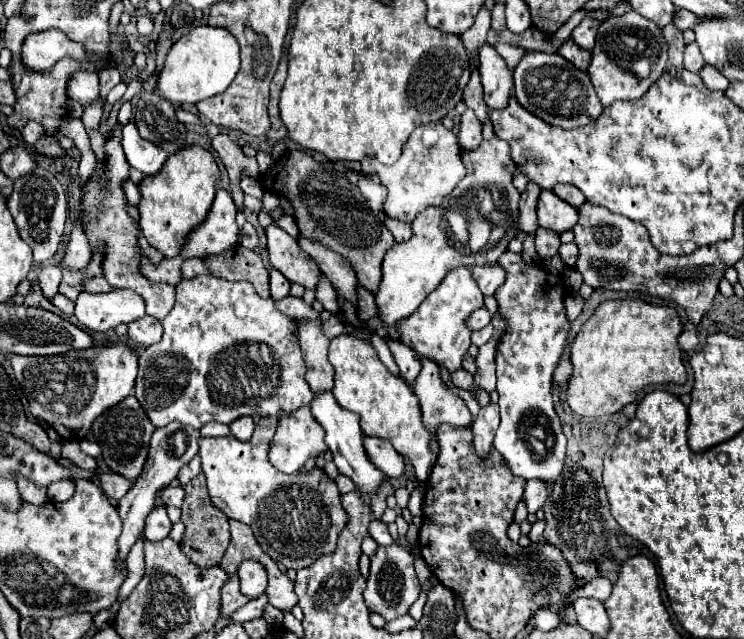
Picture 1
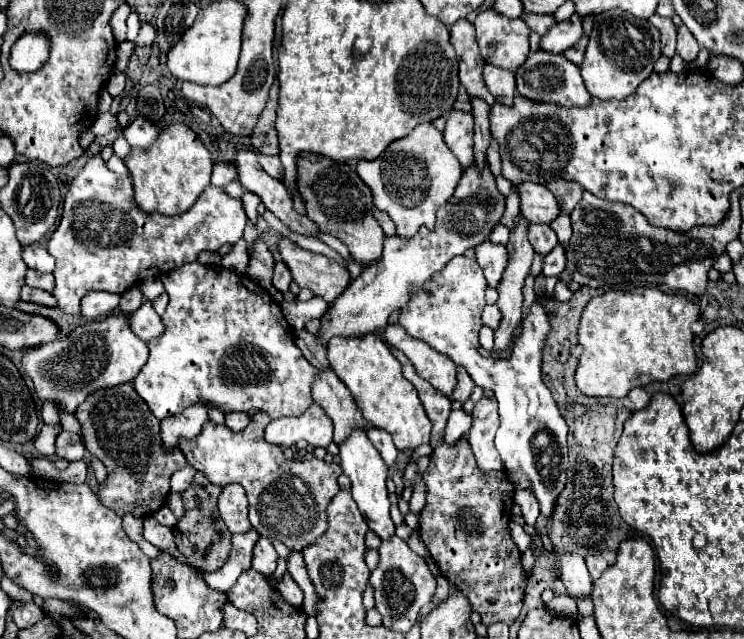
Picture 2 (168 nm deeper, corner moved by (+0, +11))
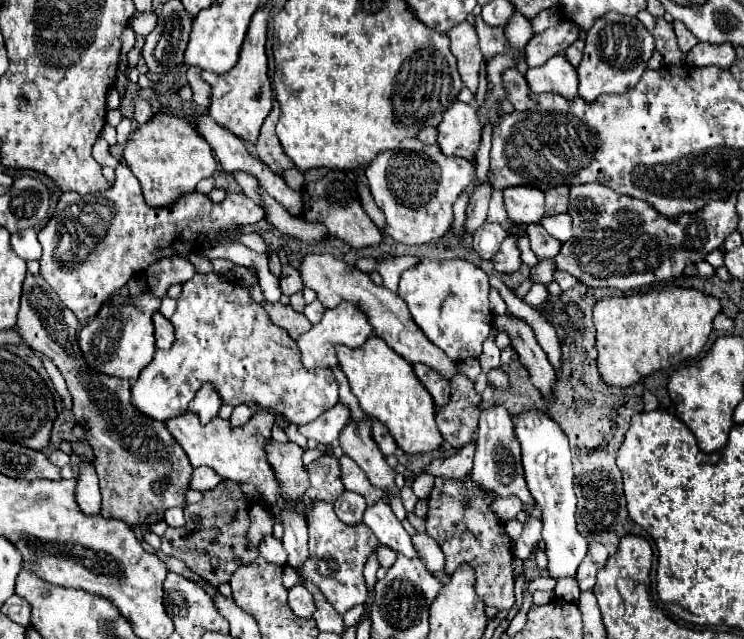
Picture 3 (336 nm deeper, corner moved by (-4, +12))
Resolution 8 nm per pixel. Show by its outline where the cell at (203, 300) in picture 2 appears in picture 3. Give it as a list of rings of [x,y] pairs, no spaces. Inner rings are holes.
[[[214,272],[196,274],[192,280],[182,284],[178,308],[170,322],[176,334],[172,348],[168,352],[156,350],[154,360],[140,372],[136,384],[132,386],[134,406],[154,420],[182,416],[188,408],[188,402],[206,382],[212,384],[222,402],[232,408],[254,402],[260,408],[268,408],[276,414],[290,418],[292,424],[308,424],[338,402],[338,384],[332,372],[328,368],[306,370],[304,364],[300,364],[300,352],[296,342],[288,336],[284,328],[276,326],[270,320],[266,308],[250,296],[250,290],[246,286],[238,282],[226,282]]]

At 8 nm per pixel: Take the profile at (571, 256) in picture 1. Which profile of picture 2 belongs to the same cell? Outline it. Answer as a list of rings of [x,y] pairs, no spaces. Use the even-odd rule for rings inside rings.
[[[556,245],[556,249],[544,257],[542,275],[546,275],[546,277],[558,277],[564,271],[564,265],[566,265],[564,263],[564,247]]]

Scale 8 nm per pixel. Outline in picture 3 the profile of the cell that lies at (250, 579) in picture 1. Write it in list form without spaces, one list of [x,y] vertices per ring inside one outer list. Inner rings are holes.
[[[264,536],[258,550],[260,550],[260,556],[272,564],[280,564],[280,566],[286,564],[286,552],[284,552],[280,540],[276,540],[274,536]]]

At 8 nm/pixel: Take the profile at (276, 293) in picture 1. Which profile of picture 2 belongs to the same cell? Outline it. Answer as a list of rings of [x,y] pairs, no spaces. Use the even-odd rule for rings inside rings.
[[[280,261],[280,263],[276,263],[276,267],[274,267],[274,279],[272,279],[272,285],[274,285],[280,293],[288,293],[290,283],[292,283],[292,273],[290,273],[290,269],[288,269],[282,261]]]

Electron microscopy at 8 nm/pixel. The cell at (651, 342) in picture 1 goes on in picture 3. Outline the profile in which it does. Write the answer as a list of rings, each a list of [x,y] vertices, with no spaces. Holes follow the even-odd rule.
[[[679,286],[598,300],[594,306],[594,326],[598,350],[596,366],[602,380],[608,386],[628,388],[658,370],[674,368],[688,358],[696,358],[712,332],[712,320],[720,308],[716,298]]]

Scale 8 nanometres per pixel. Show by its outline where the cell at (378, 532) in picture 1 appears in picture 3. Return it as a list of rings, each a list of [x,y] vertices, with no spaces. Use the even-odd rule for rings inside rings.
[[[380,498],[372,506],[368,506],[364,510],[364,524],[368,524],[368,528],[372,528],[372,532],[380,540],[380,544],[390,546],[392,550],[396,550],[404,556],[418,556],[410,542],[410,536],[402,528],[402,522],[394,516],[388,500]]]

